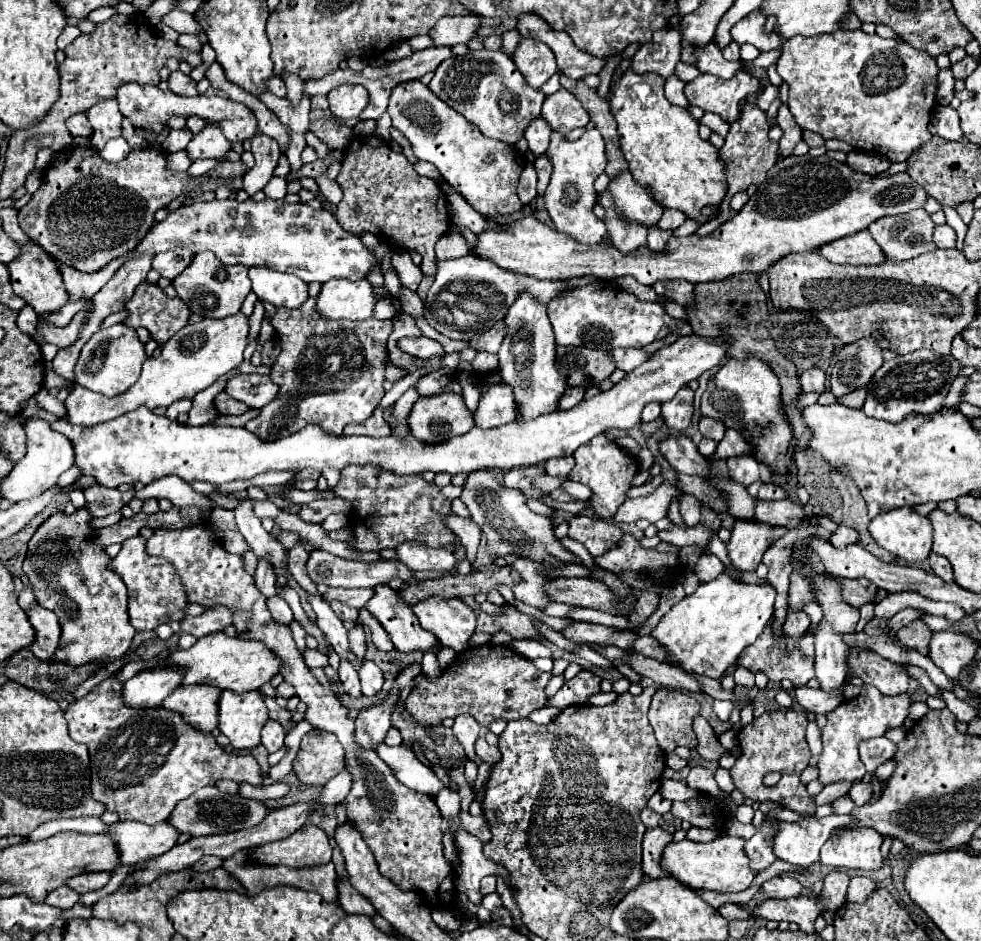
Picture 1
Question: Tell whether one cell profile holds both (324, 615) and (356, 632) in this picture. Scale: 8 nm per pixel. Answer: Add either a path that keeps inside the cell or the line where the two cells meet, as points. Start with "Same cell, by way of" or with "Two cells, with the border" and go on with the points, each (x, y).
Two cells, with the border (348, 631), (349, 642), (352, 651), (356, 655), (358, 655), (358, 657), (364, 658)

